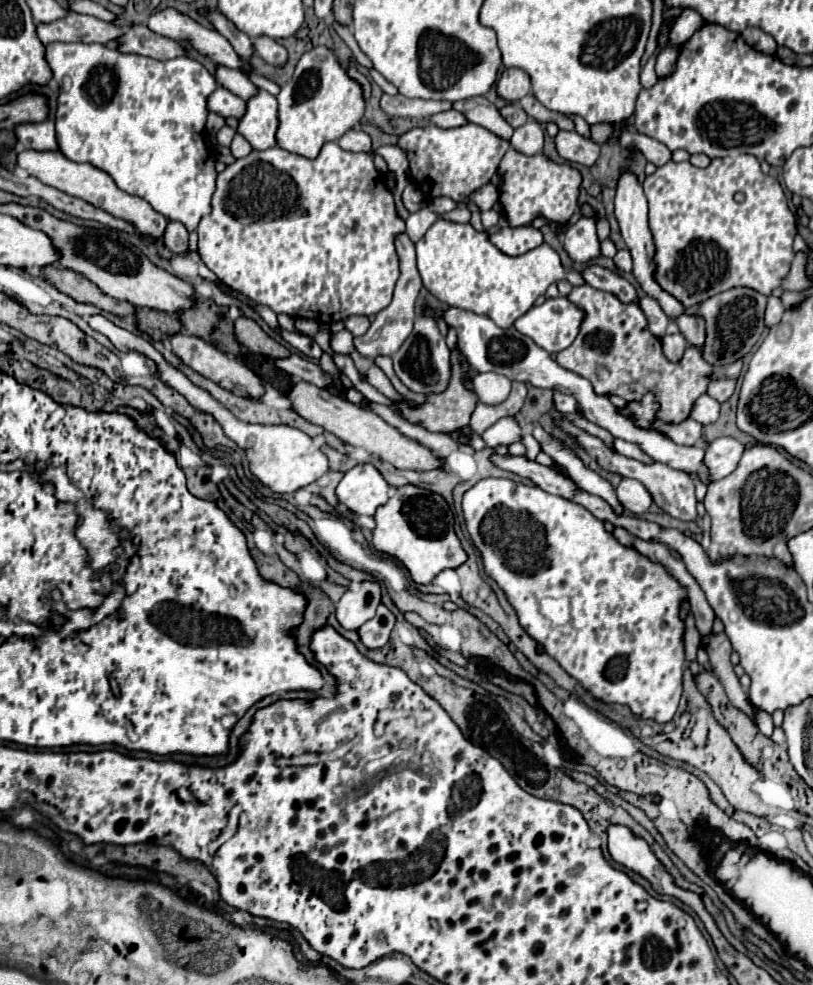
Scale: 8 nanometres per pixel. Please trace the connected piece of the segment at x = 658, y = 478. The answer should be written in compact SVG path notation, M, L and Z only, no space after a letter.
M563 416L563 418L555 418L555 424L557 424L567 436L575 438L577 444L579 444L587 454L595 456L595 460L599 462L599 466L601 466L603 470L615 472L615 474L619 474L619 476L623 476L623 478L639 480L639 482L649 490L649 494L653 496L653 502L655 502L663 512L667 512L669 516L673 516L673 518L677 518L677 520L685 520L685 522L695 522L695 520L697 520L697 510L695 510L695 506L697 506L695 486L693 486L693 480L691 480L685 472L673 470L673 468L669 468L669 466L661 466L659 462L643 464L643 462L639 462L639 460L621 456L619 452L615 452L615 450L611 450L609 446L605 446L605 442L599 440L597 436L591 436L591 434L587 434L585 430L577 428L577 426L575 426L571 420L567 420L565 416Z

